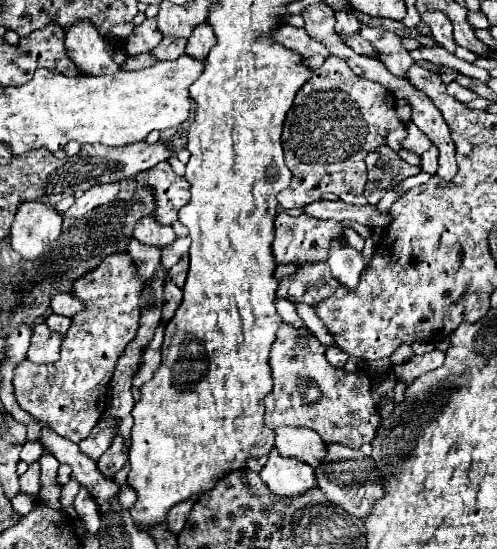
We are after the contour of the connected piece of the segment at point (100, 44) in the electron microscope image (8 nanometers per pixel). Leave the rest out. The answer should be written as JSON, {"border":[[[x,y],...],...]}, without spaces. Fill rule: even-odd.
{"border":[[[77,19],[67,29],[65,49],[73,63],[87,75],[113,75],[120,71],[120,66],[107,51],[105,39],[99,35],[97,27],[91,21]]]}

